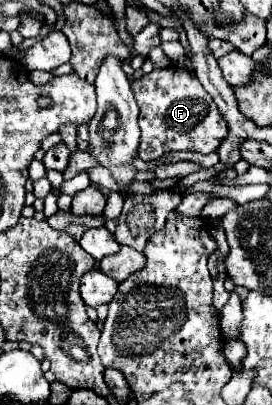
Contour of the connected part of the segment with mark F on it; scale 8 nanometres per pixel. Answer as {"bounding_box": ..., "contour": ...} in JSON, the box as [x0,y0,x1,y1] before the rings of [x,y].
{"bounding_box":[132,64,226,162],"contour":[[[170,64],[168,68],[152,70],[142,78],[132,82],[132,90],[136,102],[140,106],[140,146],[138,156],[146,162],[158,160],[166,152],[202,152],[210,154],[216,152],[220,142],[226,134],[226,122],[220,114],[218,106],[214,104],[212,96],[200,86],[200,80],[194,72]]]}

